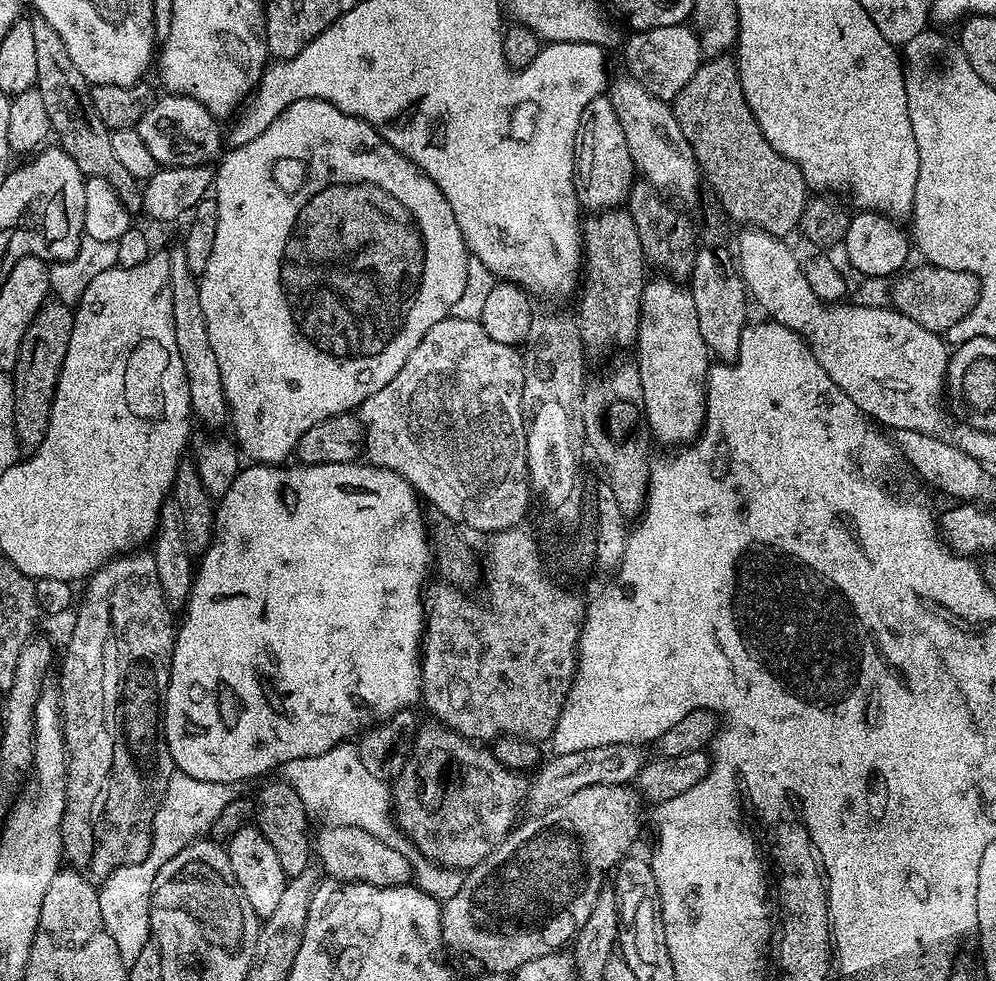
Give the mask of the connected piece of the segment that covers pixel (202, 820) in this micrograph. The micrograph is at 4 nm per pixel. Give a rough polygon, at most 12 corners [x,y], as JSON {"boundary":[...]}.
{"boundary":[[173,771],[152,853],[98,888],[124,964],[150,943],[158,870],[201,839],[233,785]]}

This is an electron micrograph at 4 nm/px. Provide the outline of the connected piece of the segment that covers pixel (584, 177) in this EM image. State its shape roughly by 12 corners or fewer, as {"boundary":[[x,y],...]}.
{"boundary":[[607,95],[582,110],[576,197],[621,207],[634,183],[626,134]]}

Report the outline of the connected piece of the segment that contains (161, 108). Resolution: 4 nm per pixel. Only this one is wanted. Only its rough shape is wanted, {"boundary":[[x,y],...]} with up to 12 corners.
{"boundary":[[166,94],[135,130],[157,165],[200,168],[224,144],[204,104]]}

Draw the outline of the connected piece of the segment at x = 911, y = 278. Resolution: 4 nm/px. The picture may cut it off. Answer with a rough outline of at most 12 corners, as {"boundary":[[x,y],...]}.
{"boundary":[[923,267],[895,281],[891,303],[944,334],[977,307],[972,273]]}

